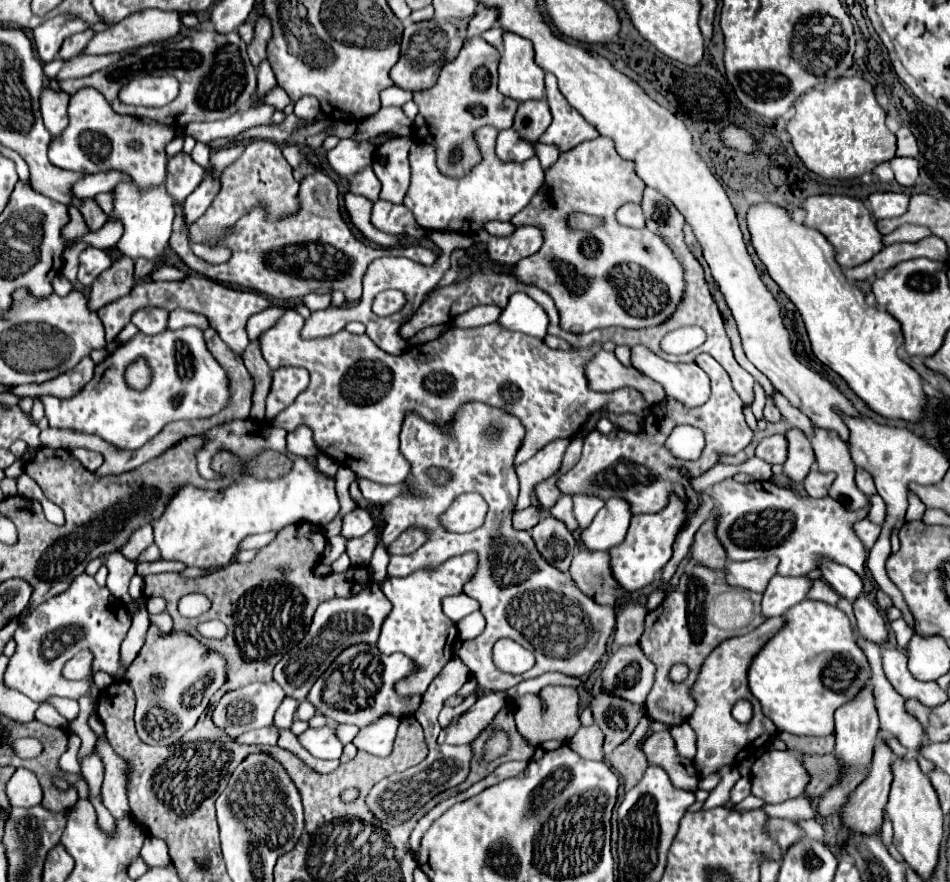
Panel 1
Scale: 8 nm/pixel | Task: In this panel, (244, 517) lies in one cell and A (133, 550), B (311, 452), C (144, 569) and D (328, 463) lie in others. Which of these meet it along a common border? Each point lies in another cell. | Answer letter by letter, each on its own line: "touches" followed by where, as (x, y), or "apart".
A: touches (152, 532)
B: touches (303, 457)
C: touches (175, 560)
D: touches (322, 472)

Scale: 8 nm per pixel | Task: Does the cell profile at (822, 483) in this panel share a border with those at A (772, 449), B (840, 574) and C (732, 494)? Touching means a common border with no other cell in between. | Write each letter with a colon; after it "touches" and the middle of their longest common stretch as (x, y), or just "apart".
A: apart
B: apart
C: touches (810, 495)

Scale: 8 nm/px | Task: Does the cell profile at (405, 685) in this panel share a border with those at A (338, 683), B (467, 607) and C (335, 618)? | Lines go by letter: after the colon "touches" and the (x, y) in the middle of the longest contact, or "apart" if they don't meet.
A: touches (405, 676)
B: touches (442, 607)
C: touches (385, 616)

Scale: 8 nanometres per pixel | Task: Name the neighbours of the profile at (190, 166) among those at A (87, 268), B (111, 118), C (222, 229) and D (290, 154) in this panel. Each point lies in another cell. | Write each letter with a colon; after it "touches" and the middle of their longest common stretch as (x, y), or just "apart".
A: apart
B: touches (165, 169)
C: apart
D: apart

